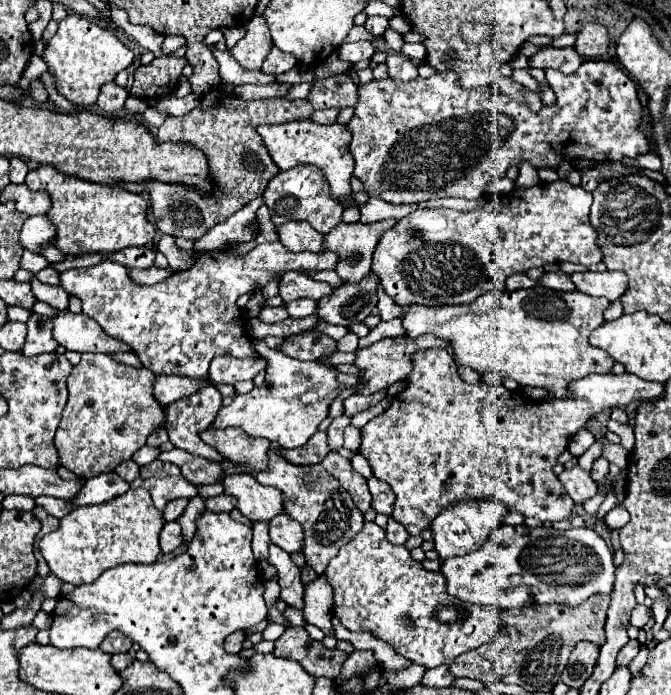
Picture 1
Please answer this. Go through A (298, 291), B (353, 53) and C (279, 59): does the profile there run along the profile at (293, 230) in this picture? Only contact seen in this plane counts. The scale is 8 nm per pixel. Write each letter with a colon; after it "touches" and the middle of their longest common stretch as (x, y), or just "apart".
A: apart
B: apart
C: apart

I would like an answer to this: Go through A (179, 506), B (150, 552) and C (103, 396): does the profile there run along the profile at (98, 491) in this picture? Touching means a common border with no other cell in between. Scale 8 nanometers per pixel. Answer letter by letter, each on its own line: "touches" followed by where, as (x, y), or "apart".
A: apart
B: touches (103, 502)
C: touches (98, 475)

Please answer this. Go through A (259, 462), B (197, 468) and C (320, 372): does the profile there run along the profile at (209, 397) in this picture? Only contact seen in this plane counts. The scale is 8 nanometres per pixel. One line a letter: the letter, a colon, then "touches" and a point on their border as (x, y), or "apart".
A: touches (209, 444)
B: touches (196, 455)
C: touches (215, 416)

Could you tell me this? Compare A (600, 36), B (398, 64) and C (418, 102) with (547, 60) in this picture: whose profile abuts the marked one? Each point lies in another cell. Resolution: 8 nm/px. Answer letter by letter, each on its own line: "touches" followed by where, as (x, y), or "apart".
A: touches (578, 52)
B: apart
C: touches (565, 73)

